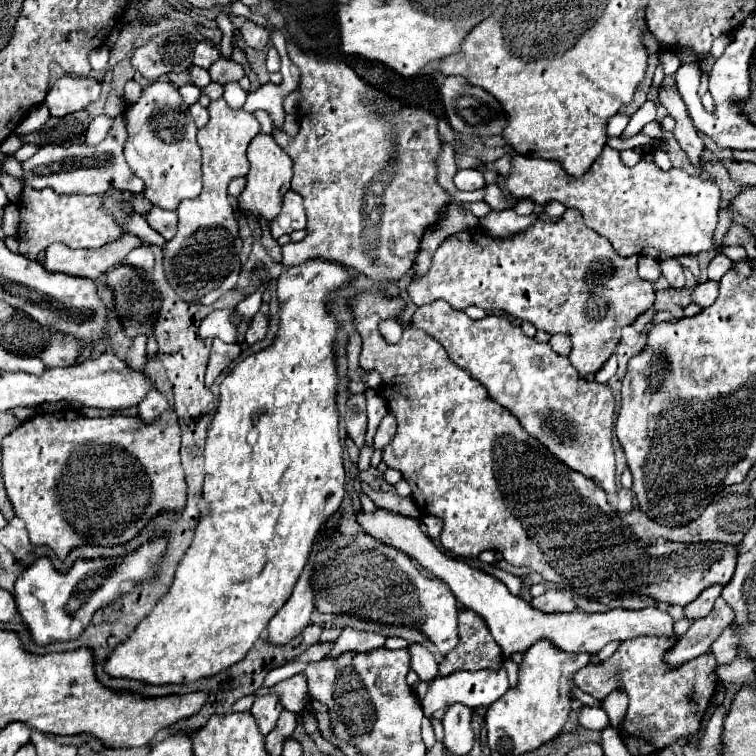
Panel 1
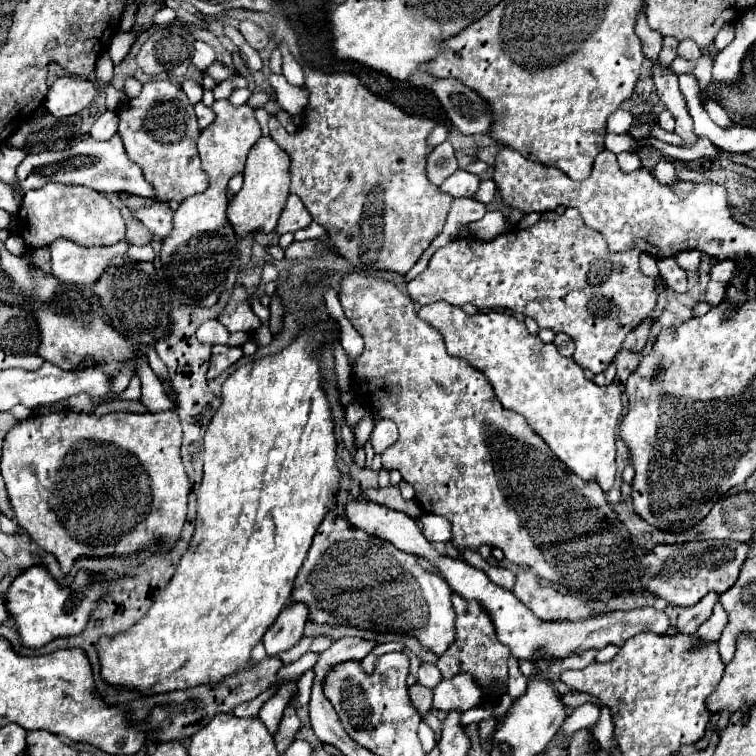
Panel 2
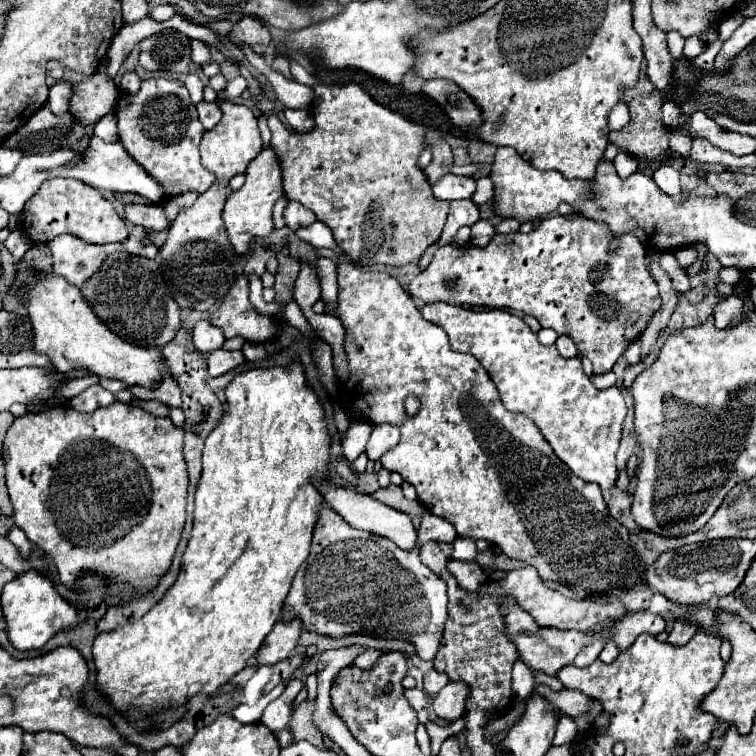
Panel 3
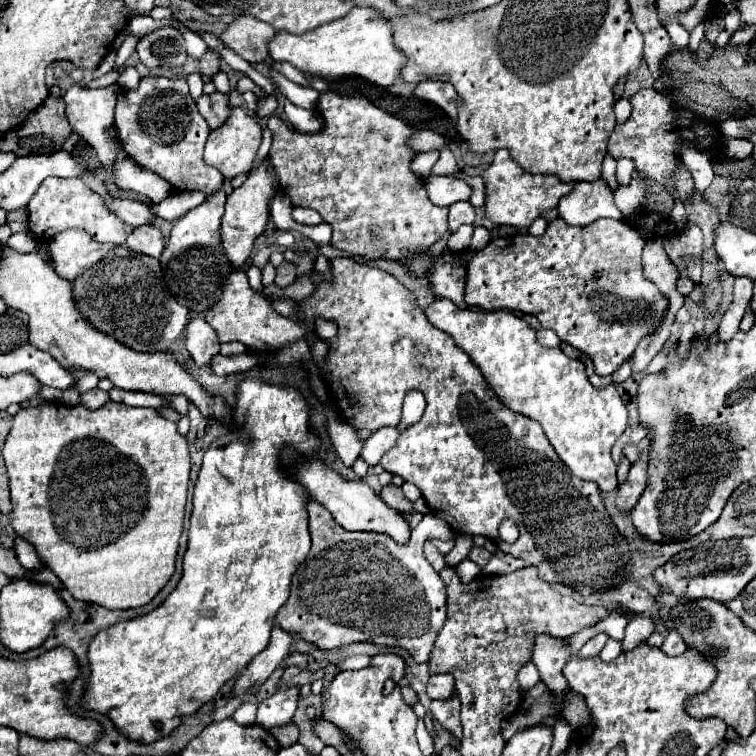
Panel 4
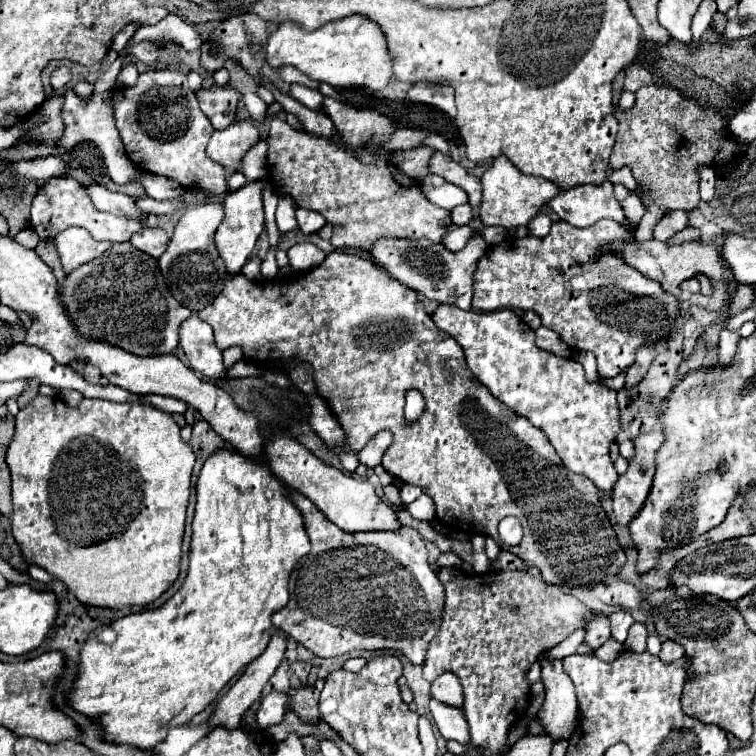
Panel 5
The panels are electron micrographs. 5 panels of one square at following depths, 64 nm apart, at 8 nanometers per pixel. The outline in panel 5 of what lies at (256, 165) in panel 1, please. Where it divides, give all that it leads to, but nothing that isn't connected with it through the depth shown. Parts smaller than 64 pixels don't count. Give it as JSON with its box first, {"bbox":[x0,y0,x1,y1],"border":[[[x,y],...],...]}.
{"bbox":[214,180,266,276],"border":[[[258,180],[258,182],[250,182],[246,186],[242,186],[236,192],[228,192],[228,196],[224,198],[224,220],[220,222],[214,242],[216,248],[226,264],[226,270],[230,276],[238,274],[242,270],[242,266],[246,264],[246,260],[250,258],[258,236],[264,230],[264,210],[262,210],[262,186],[266,182]]]}

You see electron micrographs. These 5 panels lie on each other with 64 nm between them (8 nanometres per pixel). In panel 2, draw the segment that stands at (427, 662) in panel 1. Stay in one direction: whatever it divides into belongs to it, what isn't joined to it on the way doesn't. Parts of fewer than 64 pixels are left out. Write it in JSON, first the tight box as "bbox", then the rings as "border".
{"bbox":[418,664,442,688],"border":[[[420,664],[418,682],[422,686],[426,686],[426,688],[436,688],[442,682],[442,674],[438,672],[436,664]]]}

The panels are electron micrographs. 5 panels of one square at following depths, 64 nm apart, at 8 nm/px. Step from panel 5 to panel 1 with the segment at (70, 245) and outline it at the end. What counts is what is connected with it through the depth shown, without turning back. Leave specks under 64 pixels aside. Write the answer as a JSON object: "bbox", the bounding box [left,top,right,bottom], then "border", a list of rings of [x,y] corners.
{"bbox":[46,234,140,280],"border":[[[122,234],[116,242],[98,250],[74,250],[66,244],[50,244],[46,250],[46,270],[96,280],[114,264],[122,262],[136,246],[140,246],[140,240],[132,234]]]}

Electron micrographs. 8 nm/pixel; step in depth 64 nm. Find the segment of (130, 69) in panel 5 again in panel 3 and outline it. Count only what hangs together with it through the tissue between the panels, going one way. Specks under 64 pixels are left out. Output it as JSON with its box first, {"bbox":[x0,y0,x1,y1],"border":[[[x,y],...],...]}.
{"bbox":[120,72,140,94],"border":[[[126,72],[120,80],[120,90],[128,92],[128,94],[134,94],[134,92],[138,92],[138,88],[140,88],[138,74],[136,72]]]}

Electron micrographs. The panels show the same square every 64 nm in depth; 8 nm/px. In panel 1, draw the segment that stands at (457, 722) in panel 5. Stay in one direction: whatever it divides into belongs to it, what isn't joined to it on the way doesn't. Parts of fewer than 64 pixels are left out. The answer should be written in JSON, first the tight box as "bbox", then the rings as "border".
{"bbox":[422,666,508,716],"border":[[[504,666],[498,670],[498,672],[494,672],[494,670],[490,670],[490,672],[464,672],[464,670],[460,670],[460,672],[454,672],[454,674],[450,674],[450,676],[446,676],[446,678],[438,678],[438,680],[432,680],[430,682],[430,686],[428,686],[428,694],[426,694],[426,698],[422,700],[422,708],[424,708],[424,716],[432,716],[436,710],[440,710],[440,708],[448,708],[448,706],[452,706],[452,704],[464,704],[464,706],[468,706],[468,708],[478,708],[478,706],[490,706],[490,704],[494,704],[502,694],[506,694],[506,690],[508,690],[508,678],[506,678],[506,670],[504,670]]]}

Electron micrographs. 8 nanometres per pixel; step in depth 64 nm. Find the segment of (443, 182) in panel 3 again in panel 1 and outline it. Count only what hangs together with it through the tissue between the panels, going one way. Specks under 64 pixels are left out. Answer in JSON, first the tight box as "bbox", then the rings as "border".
{"bbox":[454,168,486,190],"border":[[[470,168],[470,170],[458,170],[456,176],[454,176],[454,186],[458,190],[478,190],[482,188],[486,182],[484,182],[484,176],[482,172]]]}

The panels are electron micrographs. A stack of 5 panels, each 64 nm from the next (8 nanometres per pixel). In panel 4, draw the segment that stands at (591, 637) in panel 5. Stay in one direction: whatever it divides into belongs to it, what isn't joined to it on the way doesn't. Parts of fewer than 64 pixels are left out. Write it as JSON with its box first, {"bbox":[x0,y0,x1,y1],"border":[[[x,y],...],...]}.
{"bbox":[578,632,608,658],"border":[[[604,632],[596,634],[594,638],[590,638],[590,640],[588,640],[588,642],[582,646],[582,650],[578,652],[578,656],[580,656],[580,658],[598,656],[598,652],[600,652],[600,648],[606,644],[606,640],[608,640],[608,634],[604,634]]]}

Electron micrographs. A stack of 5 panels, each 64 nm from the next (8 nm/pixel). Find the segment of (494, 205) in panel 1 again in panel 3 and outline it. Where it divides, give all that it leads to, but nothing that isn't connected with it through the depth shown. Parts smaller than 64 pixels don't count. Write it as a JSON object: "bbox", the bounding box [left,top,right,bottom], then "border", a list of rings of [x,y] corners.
{"bbox":[472,178,494,206],"border":[[[476,178],[476,192],[472,196],[472,202],[482,206],[486,202],[490,202],[494,196],[494,188],[492,188],[492,180],[490,178]]]}

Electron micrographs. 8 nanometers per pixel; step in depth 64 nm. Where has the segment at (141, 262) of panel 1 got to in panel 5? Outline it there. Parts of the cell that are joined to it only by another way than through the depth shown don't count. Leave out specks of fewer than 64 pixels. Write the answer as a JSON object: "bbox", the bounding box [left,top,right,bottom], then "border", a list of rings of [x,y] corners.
{"bbox":[130,228,168,258],"border":[[[144,228],[140,234],[134,234],[130,244],[146,254],[150,254],[152,258],[158,258],[166,246],[168,246],[168,234],[162,228]]]}

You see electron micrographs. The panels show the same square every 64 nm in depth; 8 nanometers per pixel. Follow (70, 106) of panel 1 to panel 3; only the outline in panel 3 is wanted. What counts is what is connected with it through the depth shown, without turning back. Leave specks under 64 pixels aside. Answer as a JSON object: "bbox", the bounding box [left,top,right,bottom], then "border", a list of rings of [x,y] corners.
{"bbox":[48,82,72,114],"border":[[[58,82],[50,88],[50,96],[48,96],[48,106],[52,108],[54,114],[64,114],[68,112],[68,98],[70,98],[72,86]]]}

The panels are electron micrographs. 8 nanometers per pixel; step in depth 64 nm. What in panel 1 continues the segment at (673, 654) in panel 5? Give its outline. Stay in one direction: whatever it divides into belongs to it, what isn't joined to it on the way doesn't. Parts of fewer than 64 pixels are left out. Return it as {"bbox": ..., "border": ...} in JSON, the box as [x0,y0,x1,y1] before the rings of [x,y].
{"bbox":[684,586,722,620],"border":[[[720,586],[706,588],[694,602],[690,602],[688,606],[684,606],[684,618],[698,620],[702,616],[708,616],[710,614],[710,608],[714,606],[714,600],[720,596],[720,592],[722,592]]]}

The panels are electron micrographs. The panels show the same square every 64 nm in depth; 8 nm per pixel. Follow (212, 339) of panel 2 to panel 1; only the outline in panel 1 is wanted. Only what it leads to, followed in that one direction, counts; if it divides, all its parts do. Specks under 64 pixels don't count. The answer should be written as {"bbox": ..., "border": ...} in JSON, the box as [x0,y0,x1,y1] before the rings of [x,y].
{"bbox":[198,310,236,342],"border":[[[214,310],[198,330],[202,338],[220,338],[224,342],[236,342],[236,326],[232,324],[232,310]]]}

